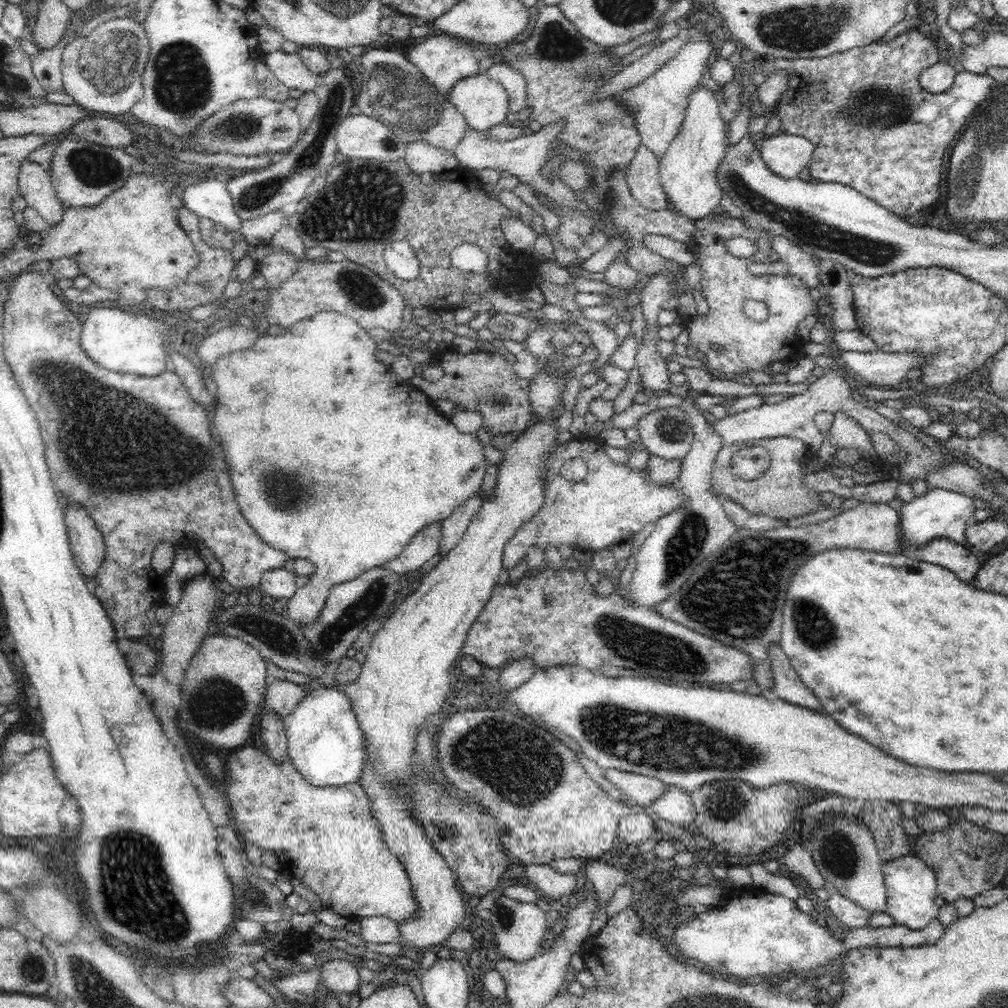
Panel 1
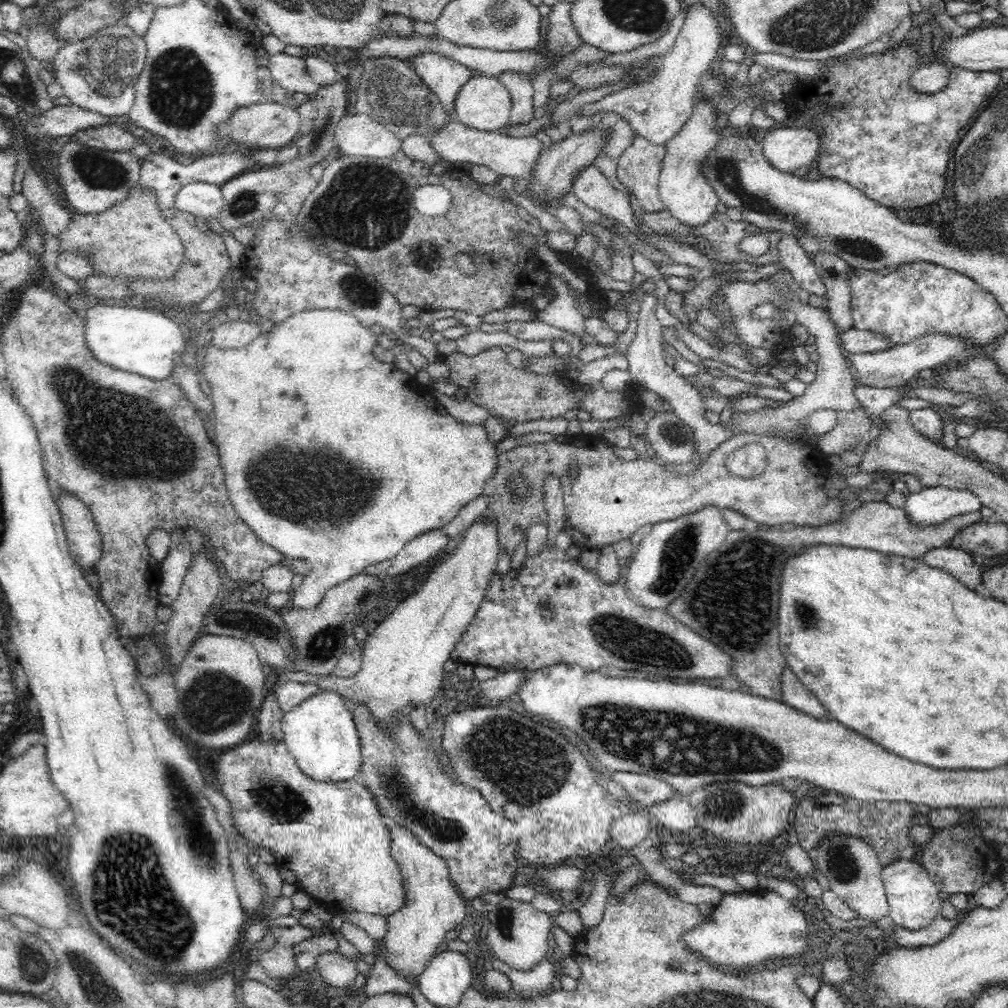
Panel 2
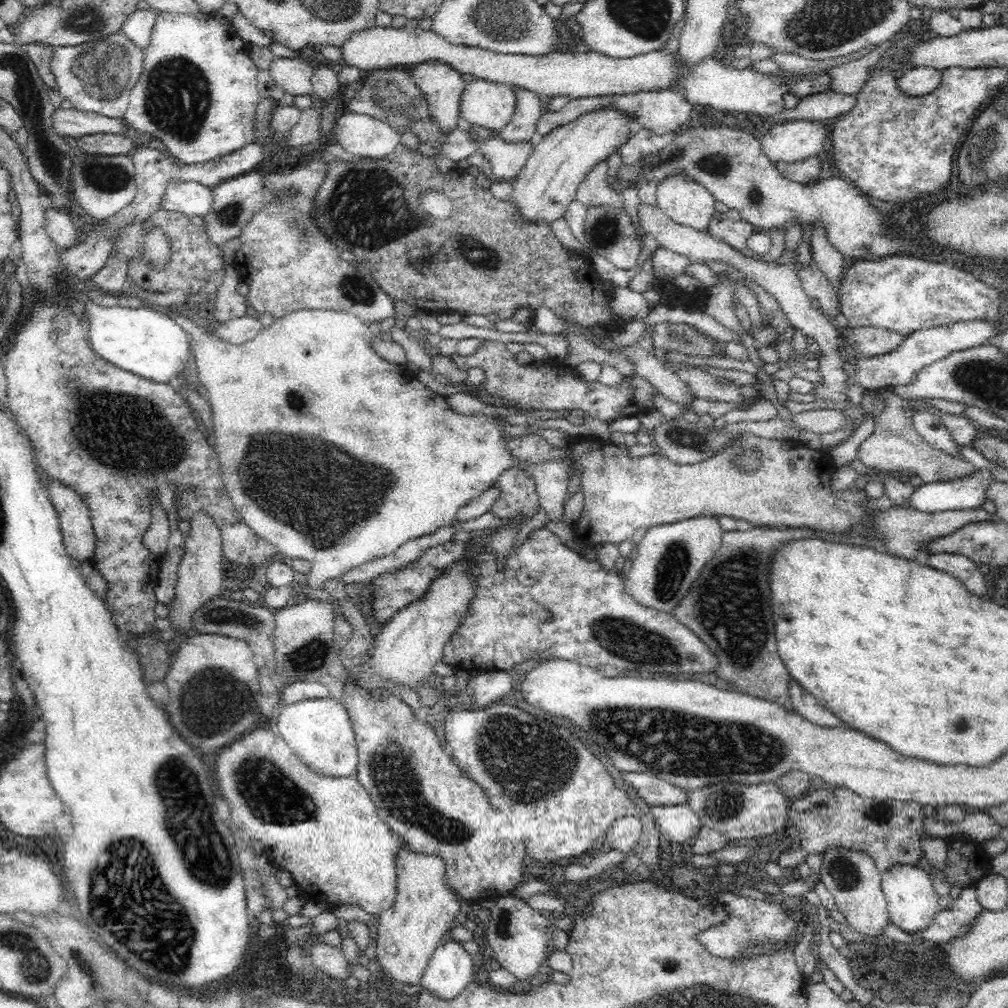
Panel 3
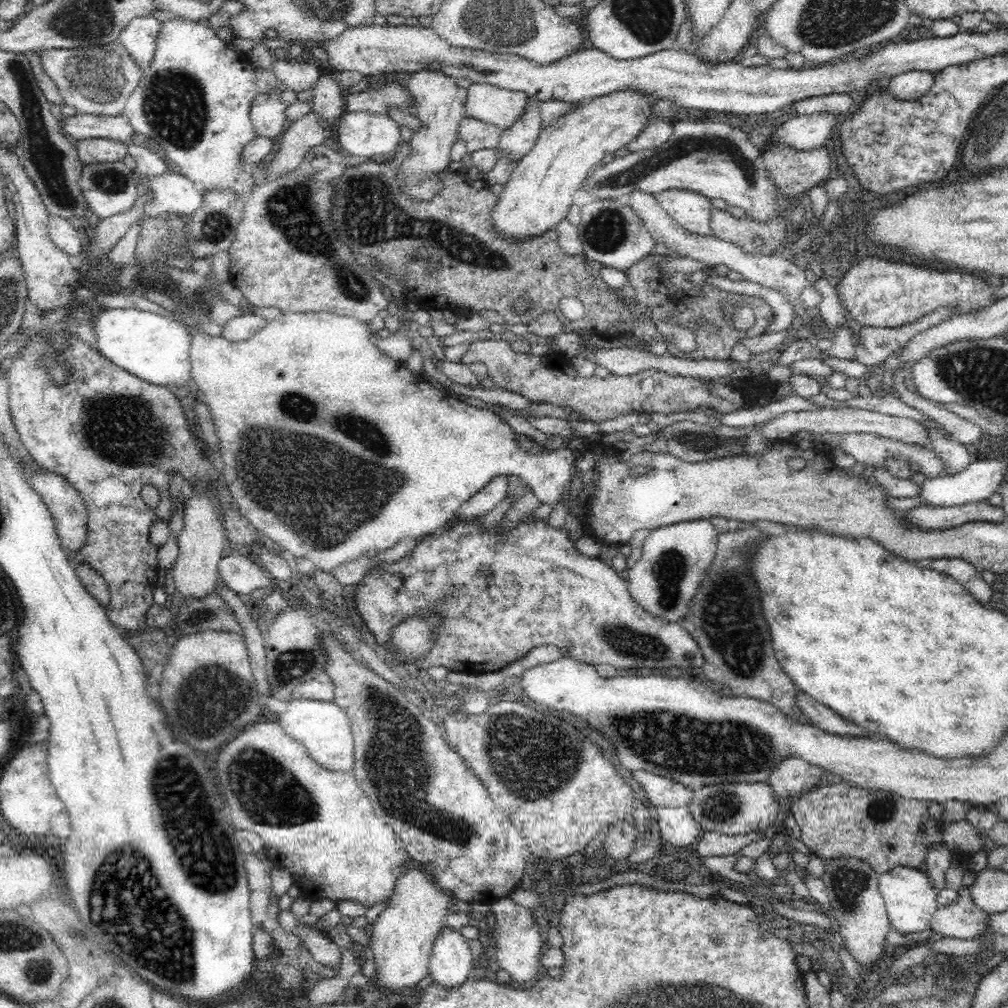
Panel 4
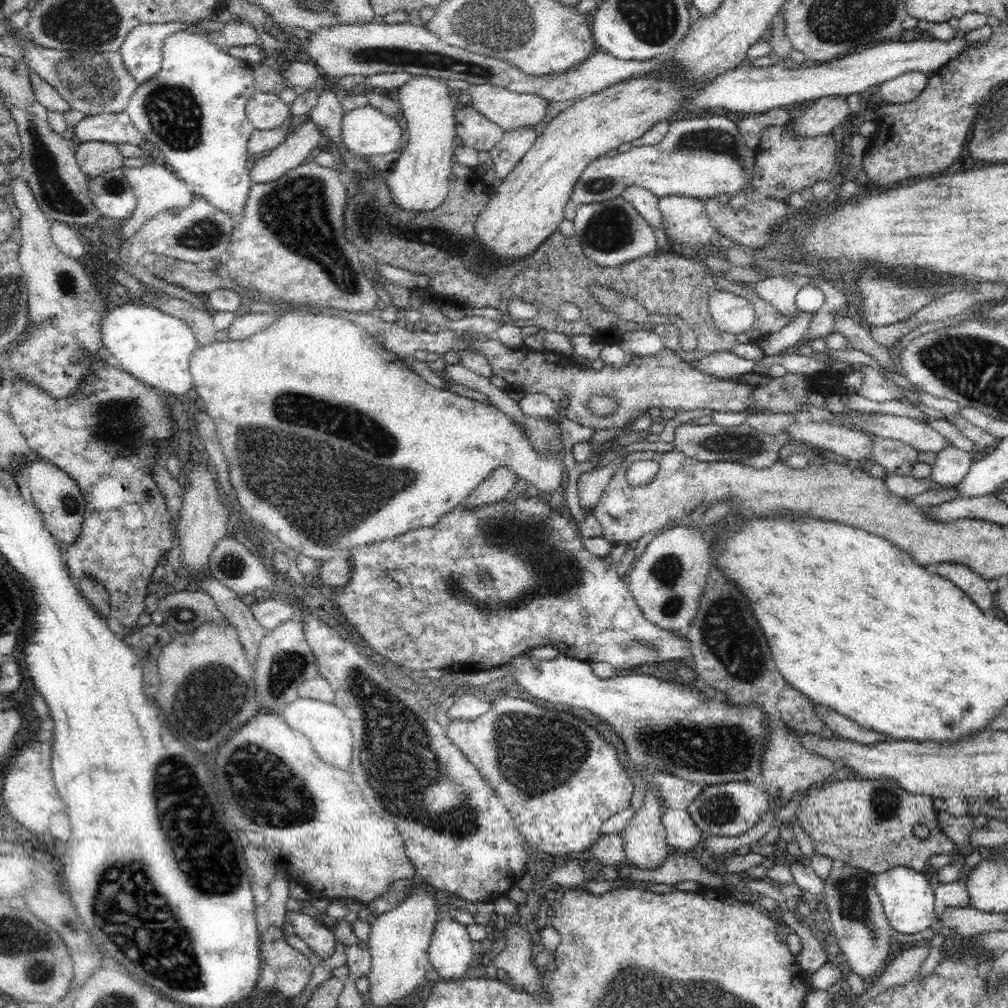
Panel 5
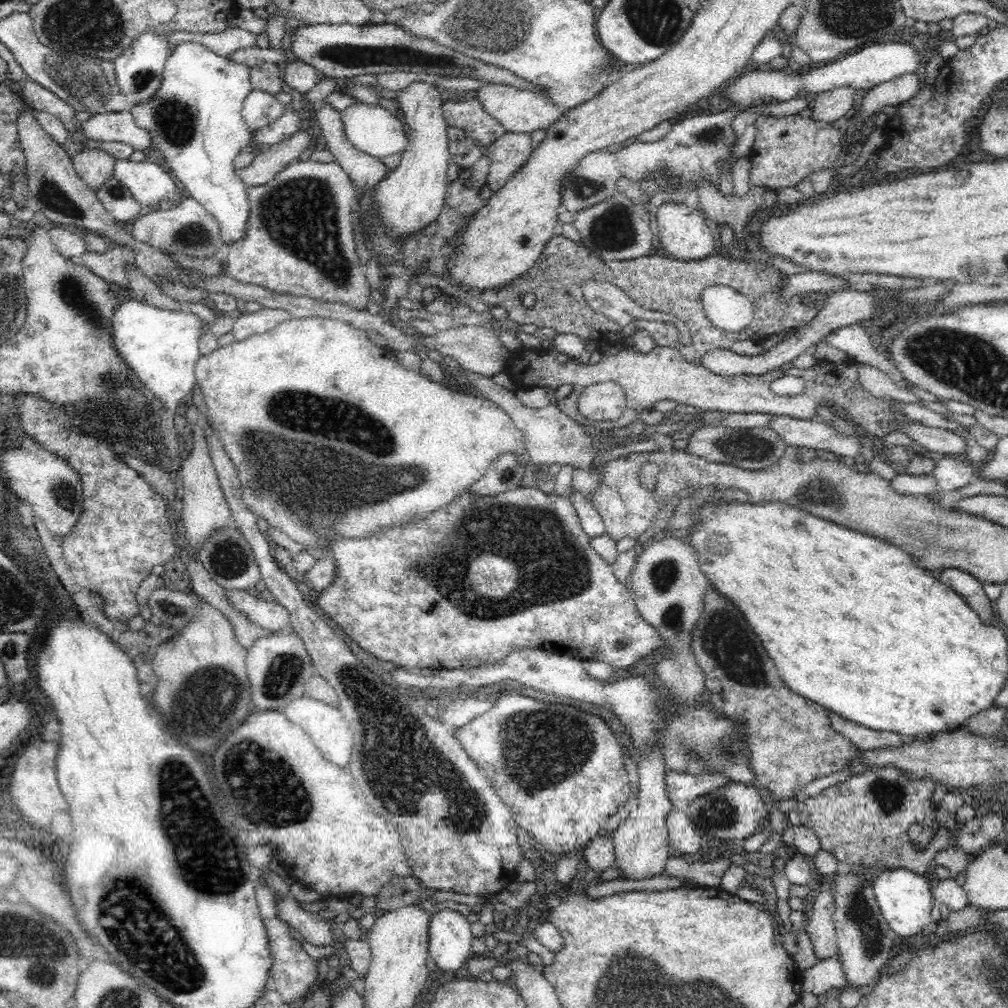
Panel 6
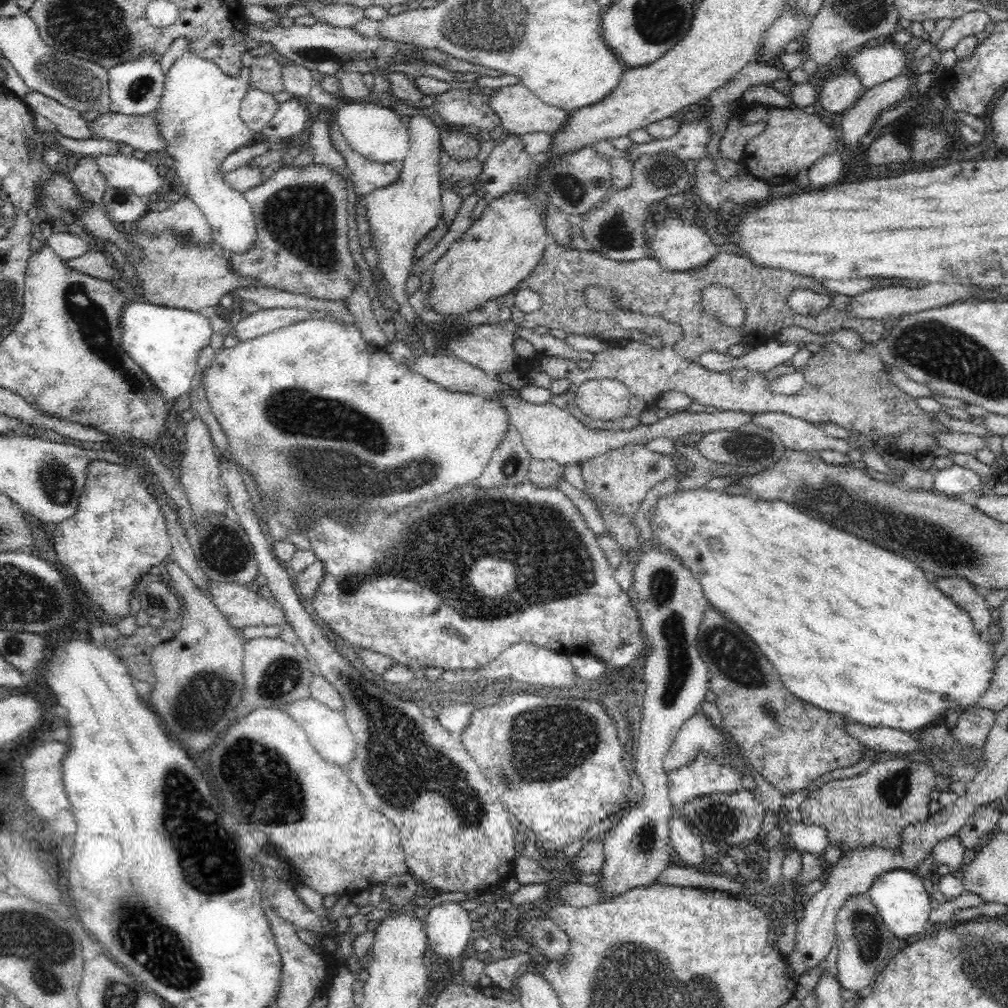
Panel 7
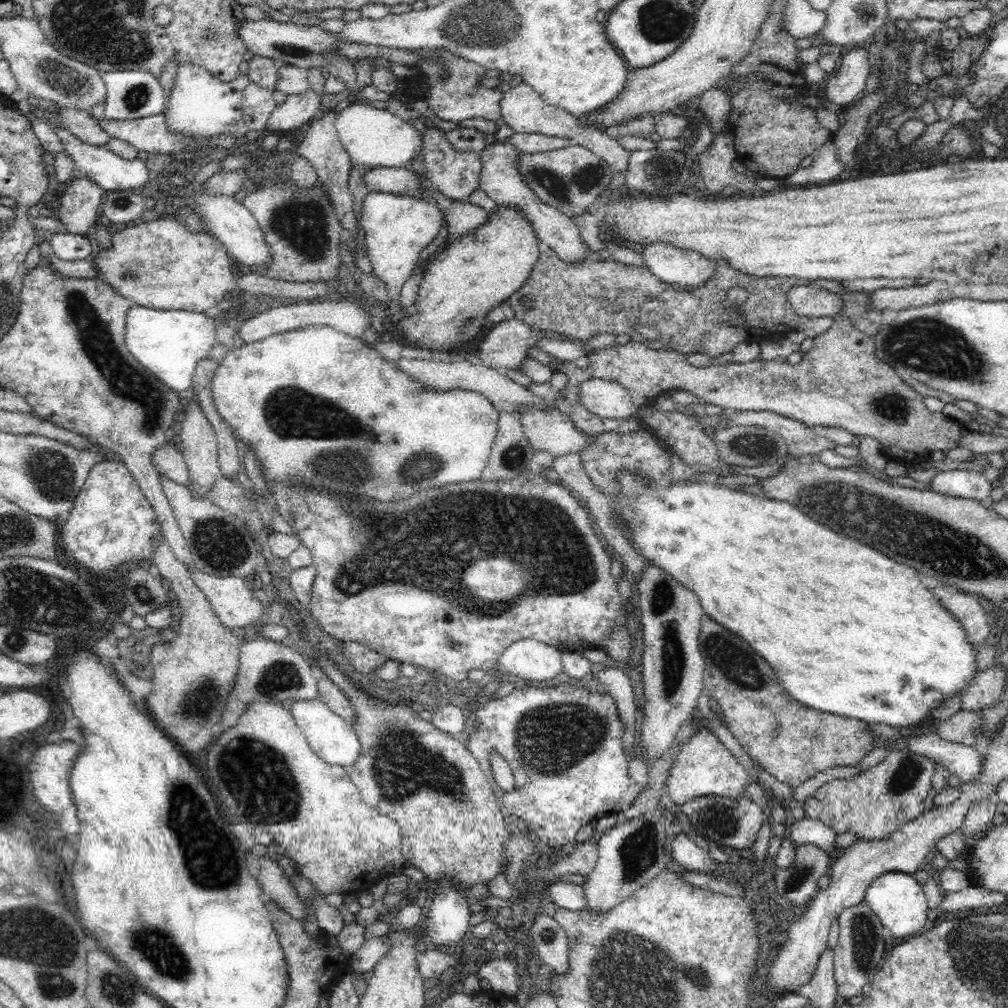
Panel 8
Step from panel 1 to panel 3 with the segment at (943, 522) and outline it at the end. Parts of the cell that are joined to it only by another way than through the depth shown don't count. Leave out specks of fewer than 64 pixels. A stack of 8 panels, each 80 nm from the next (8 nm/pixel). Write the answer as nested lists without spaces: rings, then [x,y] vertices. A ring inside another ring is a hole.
[[[980,469],[963,479],[923,484],[908,496],[906,507],[921,514],[978,510],[985,500],[984,490],[992,480],[988,470]]]

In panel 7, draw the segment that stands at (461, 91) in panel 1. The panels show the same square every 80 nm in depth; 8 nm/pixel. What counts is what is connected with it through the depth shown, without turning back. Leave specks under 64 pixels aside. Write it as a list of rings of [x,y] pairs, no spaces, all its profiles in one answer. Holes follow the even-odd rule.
[[[520,82],[488,90],[488,105],[490,105],[492,113],[500,118],[501,125],[508,133],[520,135],[535,132],[545,132],[550,135],[566,122],[566,118],[570,113],[567,110],[545,103]]]

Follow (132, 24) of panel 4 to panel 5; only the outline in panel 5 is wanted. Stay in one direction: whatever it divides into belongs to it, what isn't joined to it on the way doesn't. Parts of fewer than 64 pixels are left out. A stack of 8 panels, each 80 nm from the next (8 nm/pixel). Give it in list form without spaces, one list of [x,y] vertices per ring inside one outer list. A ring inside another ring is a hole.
[[[144,22],[134,26],[119,47],[123,65],[137,83],[152,78],[162,62],[162,46],[167,35],[182,31],[184,25],[179,22]]]

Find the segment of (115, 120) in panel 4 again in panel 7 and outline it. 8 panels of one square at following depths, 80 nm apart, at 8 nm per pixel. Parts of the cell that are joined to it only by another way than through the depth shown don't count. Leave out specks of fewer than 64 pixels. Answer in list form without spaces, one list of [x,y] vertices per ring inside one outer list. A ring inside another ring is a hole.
[[[108,112],[88,122],[94,138],[126,144],[132,150],[156,152],[164,150],[164,139],[156,129],[152,117],[146,115]]]

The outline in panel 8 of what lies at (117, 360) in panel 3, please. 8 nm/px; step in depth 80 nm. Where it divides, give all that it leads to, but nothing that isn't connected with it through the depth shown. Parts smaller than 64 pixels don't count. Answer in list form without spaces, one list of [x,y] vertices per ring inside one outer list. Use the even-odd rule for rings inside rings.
[[[132,303],[126,316],[125,343],[140,366],[178,395],[191,387],[197,362],[209,356],[217,342],[216,321],[196,311],[156,310]]]

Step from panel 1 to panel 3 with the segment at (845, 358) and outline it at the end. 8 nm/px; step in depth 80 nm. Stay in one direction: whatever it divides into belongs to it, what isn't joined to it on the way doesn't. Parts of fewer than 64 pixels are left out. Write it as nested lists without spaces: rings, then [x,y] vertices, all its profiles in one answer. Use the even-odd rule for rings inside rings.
[[[966,321],[913,332],[892,352],[878,354],[872,358],[858,358],[855,361],[856,373],[850,377],[849,384],[850,386],[860,385],[864,389],[872,390],[905,388],[913,382],[916,374],[920,373],[922,368],[942,360],[952,353],[982,345],[984,340],[988,340],[998,330],[998,326],[1000,323],[994,325],[994,323],[984,323],[984,321]]]

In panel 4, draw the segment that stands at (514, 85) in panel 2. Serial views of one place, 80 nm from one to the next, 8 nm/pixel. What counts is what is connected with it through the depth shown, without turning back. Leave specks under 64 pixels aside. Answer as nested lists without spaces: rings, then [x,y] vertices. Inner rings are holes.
[[[532,96],[526,98],[524,112],[514,124],[502,130],[497,146],[507,150],[513,160],[520,160],[536,144],[541,133],[542,117],[540,116],[540,101]]]

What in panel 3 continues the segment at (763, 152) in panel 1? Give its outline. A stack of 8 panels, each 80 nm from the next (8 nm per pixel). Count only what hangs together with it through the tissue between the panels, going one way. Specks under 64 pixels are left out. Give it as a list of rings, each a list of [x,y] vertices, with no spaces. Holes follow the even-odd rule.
[[[790,121],[772,125],[758,138],[774,163],[795,163],[814,157],[826,140],[826,127],[816,121]]]

